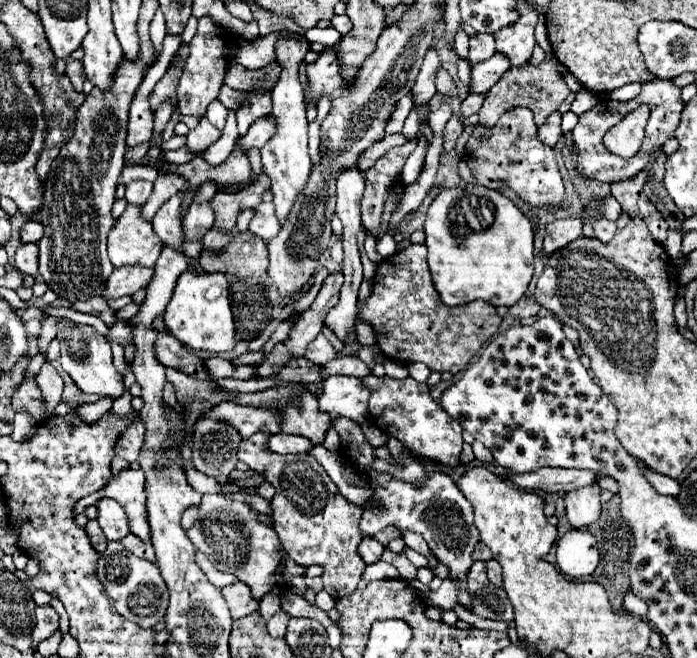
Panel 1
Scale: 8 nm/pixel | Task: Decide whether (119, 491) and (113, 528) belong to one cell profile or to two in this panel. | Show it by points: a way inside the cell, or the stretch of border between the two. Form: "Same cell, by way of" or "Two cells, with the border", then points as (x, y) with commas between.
Two cells, with the border (97, 506), (97, 504), (101, 500), (104, 500), (105, 498), (117, 501), (122, 506), (122, 509), (124, 509), (124, 511), (128, 514), (131, 534)

